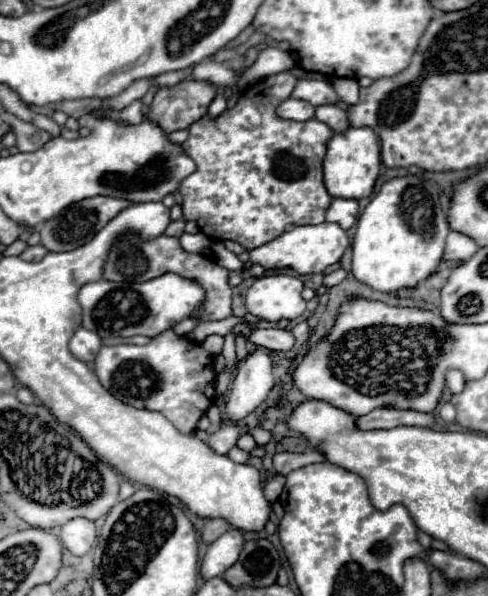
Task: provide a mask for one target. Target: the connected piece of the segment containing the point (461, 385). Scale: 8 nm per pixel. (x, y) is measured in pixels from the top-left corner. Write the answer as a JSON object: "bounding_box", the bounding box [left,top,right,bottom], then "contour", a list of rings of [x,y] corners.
{"bounding_box":[445,369,465,393],"contour":[[[451,369],[451,371],[447,371],[445,379],[447,379],[447,387],[451,389],[451,393],[461,393],[465,389],[465,379],[463,379],[461,371]]]}

